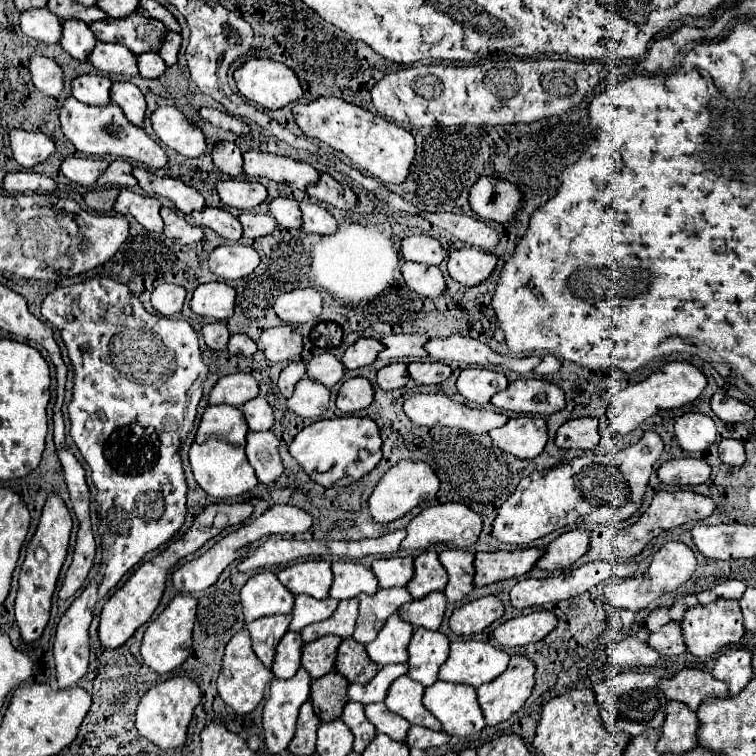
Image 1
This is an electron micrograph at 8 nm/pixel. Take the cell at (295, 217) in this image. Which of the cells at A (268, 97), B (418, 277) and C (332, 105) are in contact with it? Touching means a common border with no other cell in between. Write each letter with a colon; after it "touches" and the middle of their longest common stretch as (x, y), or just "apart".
A: apart
B: apart
C: apart

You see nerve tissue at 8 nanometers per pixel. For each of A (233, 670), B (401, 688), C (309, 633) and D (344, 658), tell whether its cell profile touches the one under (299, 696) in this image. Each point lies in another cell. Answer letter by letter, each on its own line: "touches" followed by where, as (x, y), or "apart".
A: touches (268, 687)
B: apart
C: apart
D: apart

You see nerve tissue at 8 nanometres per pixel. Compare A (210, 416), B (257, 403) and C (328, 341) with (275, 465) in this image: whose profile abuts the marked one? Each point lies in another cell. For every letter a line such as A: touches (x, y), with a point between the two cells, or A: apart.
A: touches (248, 460)
B: touches (259, 431)
C: apart

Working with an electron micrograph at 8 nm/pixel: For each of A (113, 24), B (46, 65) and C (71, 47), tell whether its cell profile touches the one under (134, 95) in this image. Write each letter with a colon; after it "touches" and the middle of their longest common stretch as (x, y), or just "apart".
A: apart
B: apart
C: apart

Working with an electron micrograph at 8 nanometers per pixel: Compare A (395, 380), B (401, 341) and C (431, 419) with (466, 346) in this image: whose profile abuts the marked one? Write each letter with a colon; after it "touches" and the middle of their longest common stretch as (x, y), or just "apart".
A: apart
B: touches (425, 348)
C: apart

